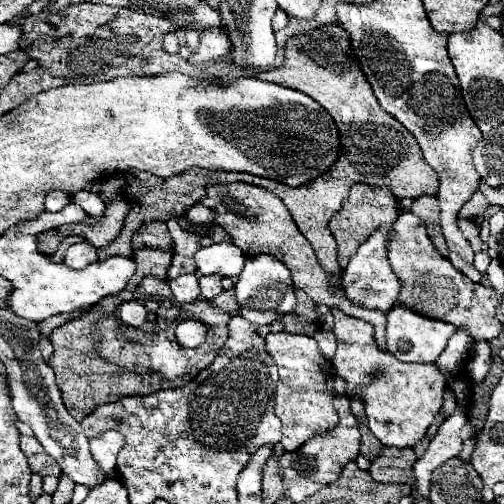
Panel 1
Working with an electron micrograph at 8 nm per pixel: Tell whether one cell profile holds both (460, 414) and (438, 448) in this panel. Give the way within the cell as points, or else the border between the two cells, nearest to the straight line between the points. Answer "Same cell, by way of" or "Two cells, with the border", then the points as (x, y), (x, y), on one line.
Same cell, by way of (447, 433)

